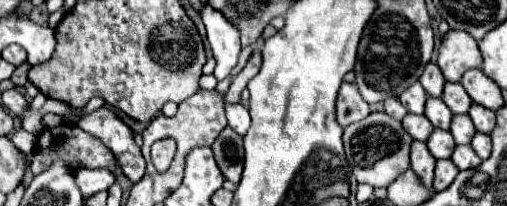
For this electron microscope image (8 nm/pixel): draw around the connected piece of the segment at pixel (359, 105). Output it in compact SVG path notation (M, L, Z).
M342 84L340 92L338 92L338 100L336 100L336 120L342 128L360 122L362 118L366 118L370 114L368 110L368 102L360 96L356 84Z

